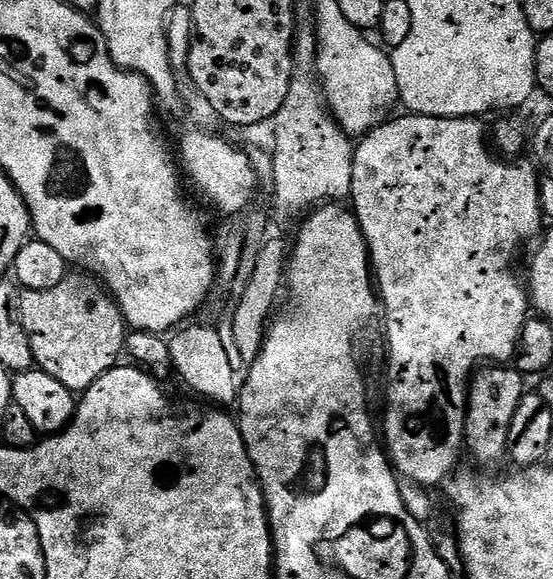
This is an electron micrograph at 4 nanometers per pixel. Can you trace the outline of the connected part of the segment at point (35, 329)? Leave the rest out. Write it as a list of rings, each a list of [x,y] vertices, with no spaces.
[[[68,273],[61,281],[61,285],[53,285],[53,289],[23,291],[21,325],[25,325],[25,333],[29,333],[29,345],[33,345],[35,367],[49,373],[49,377],[57,377],[61,385],[76,393],[90,389],[93,381],[97,381],[106,371],[110,371],[120,362],[119,354],[121,356],[124,354],[129,334],[123,314],[107,288],[87,273]]]

